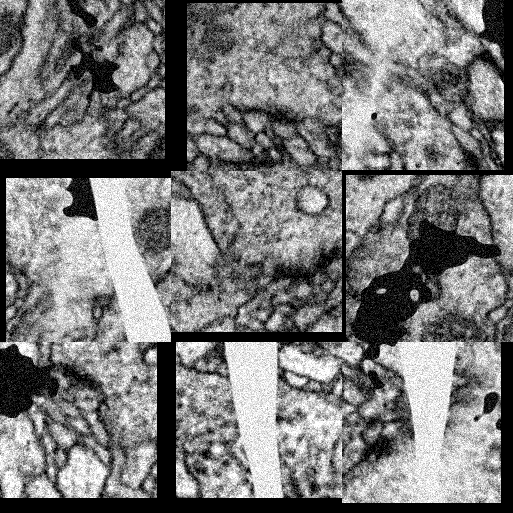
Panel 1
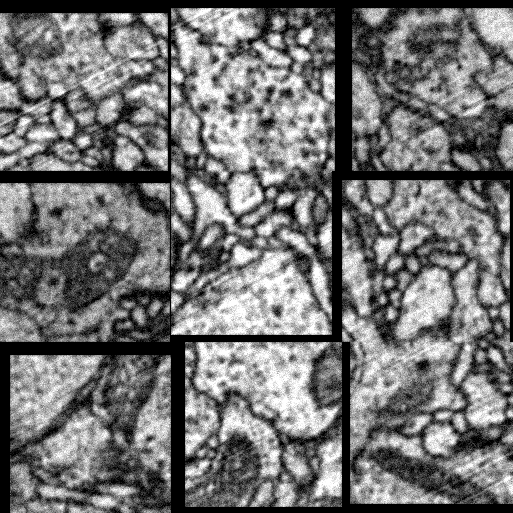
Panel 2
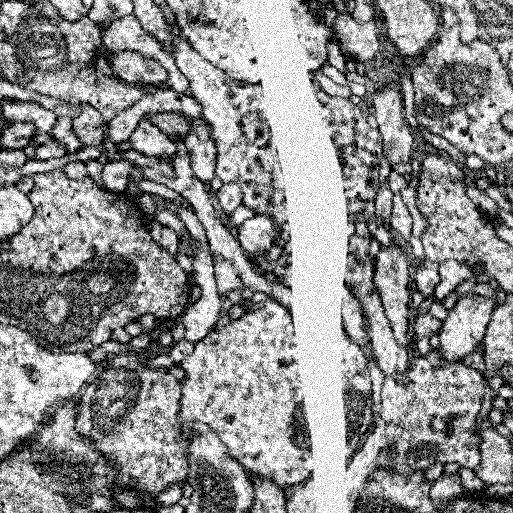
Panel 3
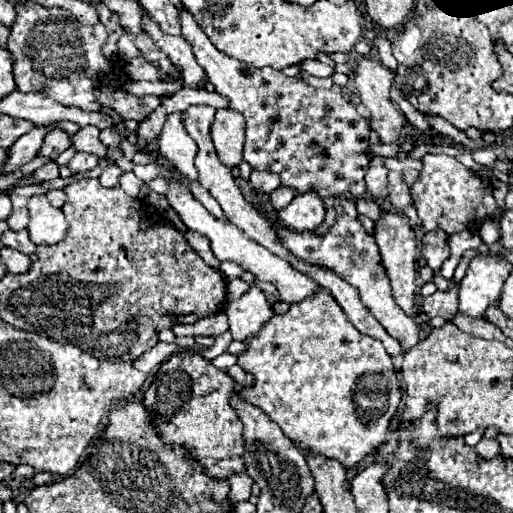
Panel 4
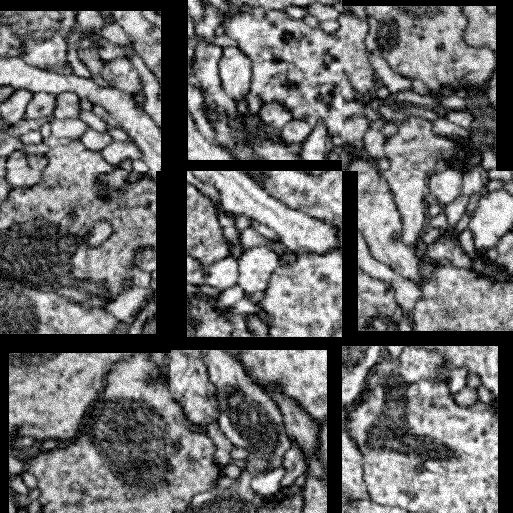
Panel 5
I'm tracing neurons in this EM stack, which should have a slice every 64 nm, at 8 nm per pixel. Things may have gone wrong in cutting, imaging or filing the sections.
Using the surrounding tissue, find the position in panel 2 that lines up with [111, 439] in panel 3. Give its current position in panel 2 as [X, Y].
[134, 418]

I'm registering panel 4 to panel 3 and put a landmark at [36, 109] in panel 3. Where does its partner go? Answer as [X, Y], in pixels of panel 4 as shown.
[62, 121]

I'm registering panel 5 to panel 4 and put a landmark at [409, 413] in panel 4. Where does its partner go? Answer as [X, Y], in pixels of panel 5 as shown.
[387, 367]

